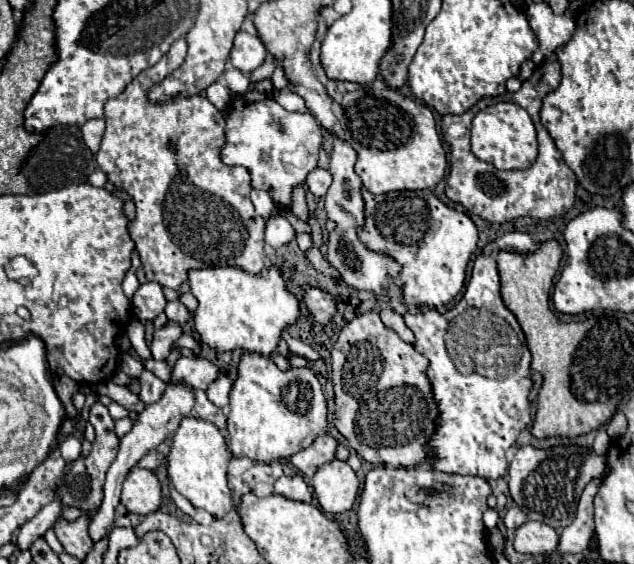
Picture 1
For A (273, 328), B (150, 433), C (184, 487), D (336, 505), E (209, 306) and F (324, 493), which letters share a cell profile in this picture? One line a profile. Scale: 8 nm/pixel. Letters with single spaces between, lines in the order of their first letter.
A E
B
C
D F

